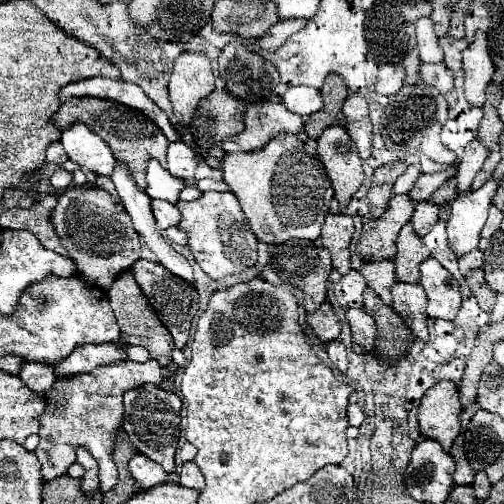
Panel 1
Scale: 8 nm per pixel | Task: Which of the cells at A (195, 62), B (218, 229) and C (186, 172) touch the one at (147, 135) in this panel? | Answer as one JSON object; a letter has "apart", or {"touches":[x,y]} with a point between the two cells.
{"A":"apart","B":"apart","C":{"touches":[166,154]}}

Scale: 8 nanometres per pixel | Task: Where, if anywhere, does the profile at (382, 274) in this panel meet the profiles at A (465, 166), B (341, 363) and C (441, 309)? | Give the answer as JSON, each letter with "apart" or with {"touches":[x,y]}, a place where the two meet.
{"A":"apart","B":"apart","C":"apart"}

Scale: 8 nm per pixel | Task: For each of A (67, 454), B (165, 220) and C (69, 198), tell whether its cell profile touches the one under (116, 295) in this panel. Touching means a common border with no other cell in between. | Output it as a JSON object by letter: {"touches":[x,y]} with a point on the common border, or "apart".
{"A":{"touches":[157,362]},"B":"apart","C":{"touches":[116,278]}}

